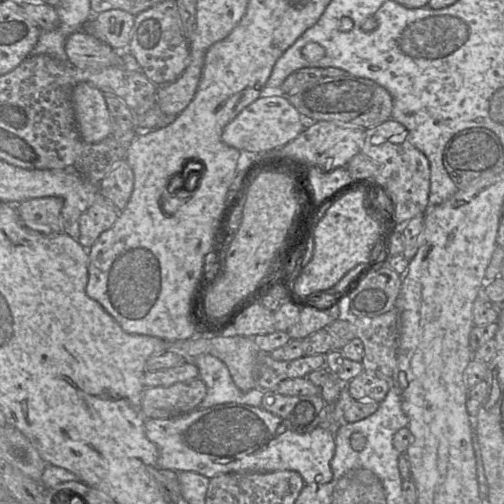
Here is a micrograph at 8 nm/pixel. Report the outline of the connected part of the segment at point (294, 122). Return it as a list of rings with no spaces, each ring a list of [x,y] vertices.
[[[286,95],[260,96],[224,127],[221,140],[240,152],[264,154],[296,138],[306,128],[306,122]]]

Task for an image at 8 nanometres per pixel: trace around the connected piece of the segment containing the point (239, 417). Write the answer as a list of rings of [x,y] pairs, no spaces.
[[[224,403],[206,409],[197,408],[188,414],[170,419],[148,418],[145,421],[147,438],[158,448],[158,465],[173,471],[193,471],[209,479],[220,473],[257,472],[282,470],[298,472],[305,484],[329,483],[333,478],[330,462],[335,453],[334,430],[317,426],[308,433],[288,429],[283,419],[261,407],[240,403]]]

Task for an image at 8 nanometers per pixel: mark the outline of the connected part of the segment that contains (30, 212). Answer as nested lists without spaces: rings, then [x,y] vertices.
[[[58,197],[32,198],[17,204],[22,222],[30,229],[45,235],[61,232],[63,200]]]

